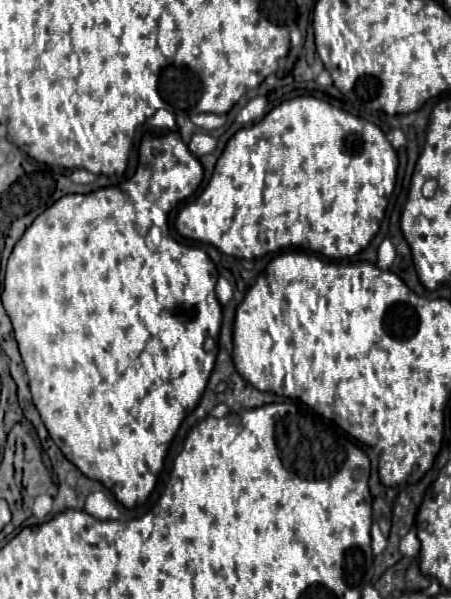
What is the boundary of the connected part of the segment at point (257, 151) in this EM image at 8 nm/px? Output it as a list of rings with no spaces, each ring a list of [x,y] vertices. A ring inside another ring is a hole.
[[[312,95],[294,97],[294,99],[288,99],[288,101],[280,103],[278,107],[274,107],[258,123],[254,123],[250,127],[242,127],[240,131],[236,131],[232,135],[232,139],[226,143],[224,153],[216,161],[214,175],[212,175],[210,183],[192,203],[186,203],[180,209],[174,225],[176,225],[180,235],[184,235],[188,239],[194,239],[194,241],[202,241],[202,243],[212,243],[222,253],[234,255],[234,257],[240,257],[240,259],[258,259],[266,253],[276,253],[276,251],[282,251],[282,249],[304,249],[304,251],[312,251],[312,253],[318,253],[318,255],[324,255],[324,257],[330,257],[330,259],[352,257],[352,255],[360,253],[364,247],[368,247],[368,243],[376,235],[376,231],[380,227],[380,221],[384,217],[384,209],[388,205],[388,197],[392,195],[392,189],[394,189],[396,169],[398,169],[396,151],[394,151],[394,147],[390,145],[390,141],[386,139],[384,131],[378,125],[374,125],[374,123],[370,123],[362,117],[354,117],[352,113],[346,113],[346,111],[342,111],[342,109],[322,101],[322,99],[312,97]]]

